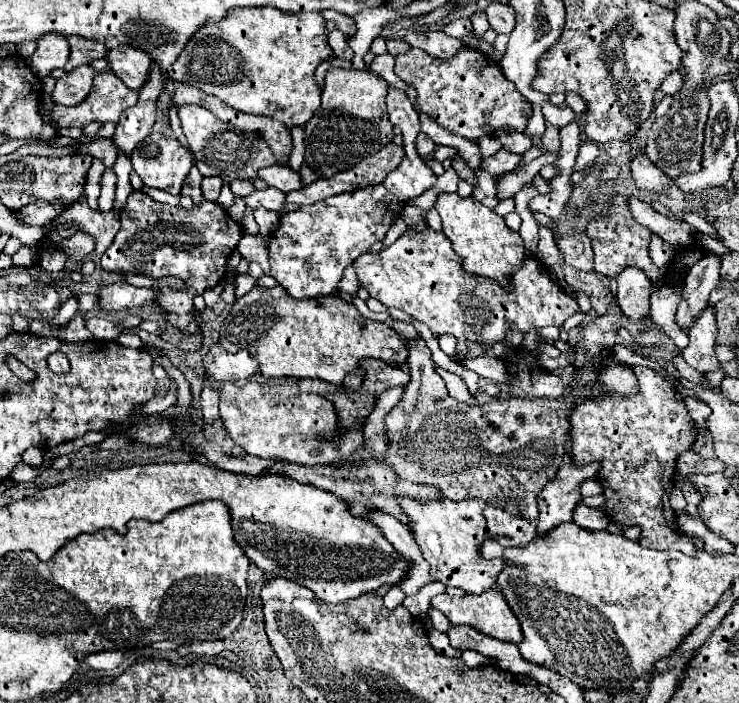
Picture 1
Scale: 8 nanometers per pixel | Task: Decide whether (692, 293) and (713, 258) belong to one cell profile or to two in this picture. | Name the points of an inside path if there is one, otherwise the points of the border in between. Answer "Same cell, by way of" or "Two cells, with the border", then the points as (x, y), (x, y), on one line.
Same cell, by way of (701, 289)

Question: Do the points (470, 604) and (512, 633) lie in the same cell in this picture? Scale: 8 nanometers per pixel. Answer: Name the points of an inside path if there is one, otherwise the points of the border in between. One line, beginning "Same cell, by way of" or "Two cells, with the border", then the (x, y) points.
Same cell, by way of (490, 619)

